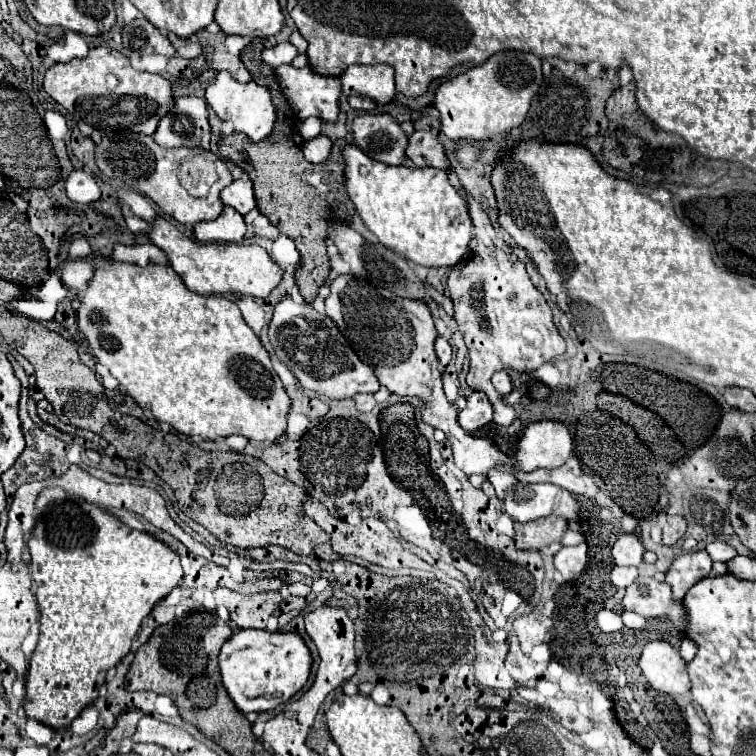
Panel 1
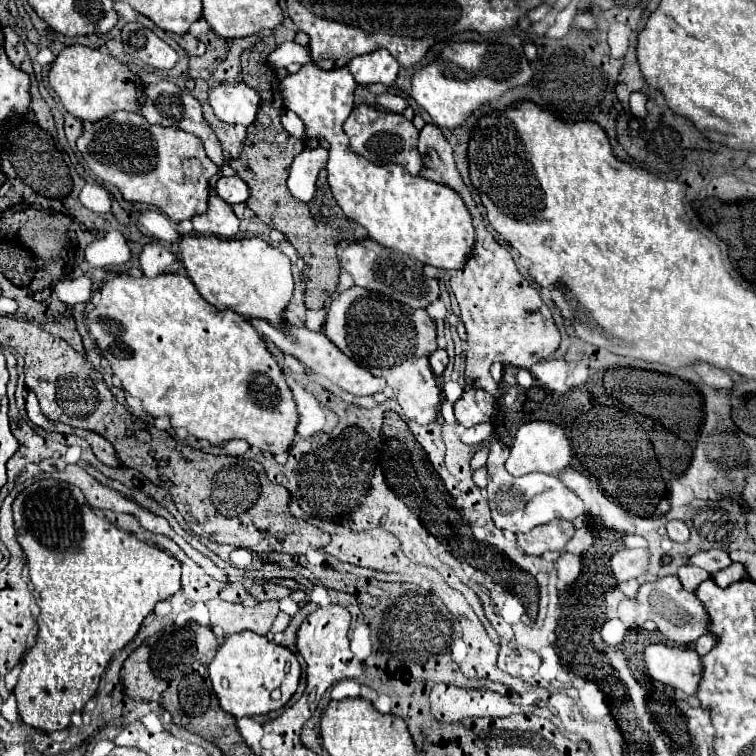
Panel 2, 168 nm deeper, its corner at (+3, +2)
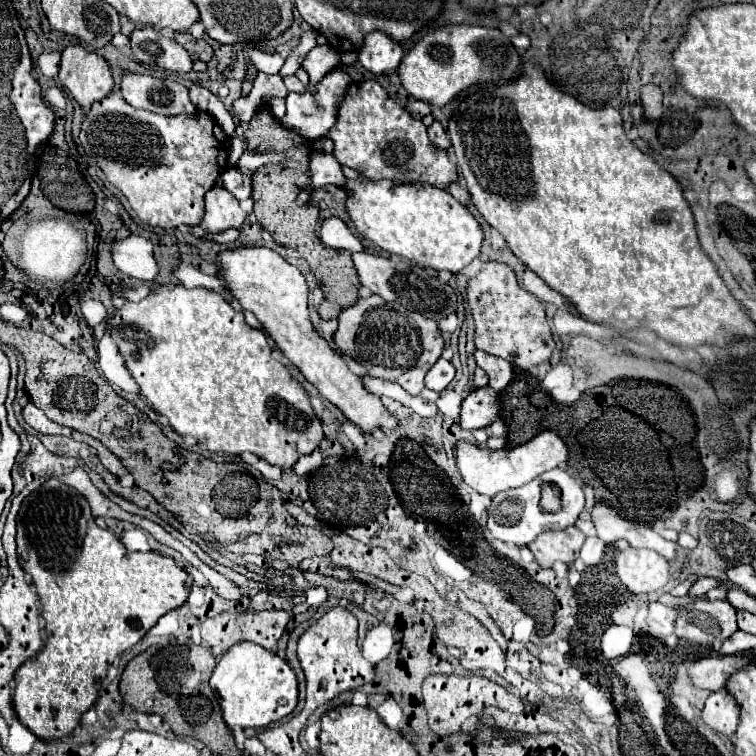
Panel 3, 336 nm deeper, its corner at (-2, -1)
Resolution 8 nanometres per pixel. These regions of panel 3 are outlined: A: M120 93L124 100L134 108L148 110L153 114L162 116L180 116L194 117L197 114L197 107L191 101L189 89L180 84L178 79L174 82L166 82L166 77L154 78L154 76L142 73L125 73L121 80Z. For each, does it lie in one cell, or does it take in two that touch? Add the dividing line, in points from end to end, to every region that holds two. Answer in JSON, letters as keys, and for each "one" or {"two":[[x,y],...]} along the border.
{"A":"one"}

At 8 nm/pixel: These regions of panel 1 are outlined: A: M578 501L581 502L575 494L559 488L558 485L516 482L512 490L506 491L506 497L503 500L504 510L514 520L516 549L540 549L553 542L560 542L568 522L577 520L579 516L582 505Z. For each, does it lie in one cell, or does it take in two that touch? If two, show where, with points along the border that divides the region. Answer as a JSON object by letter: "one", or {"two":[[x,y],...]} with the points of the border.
{"A":{"two":[[514,520],[524,522],[549,514],[558,514],[567,523]]}}

